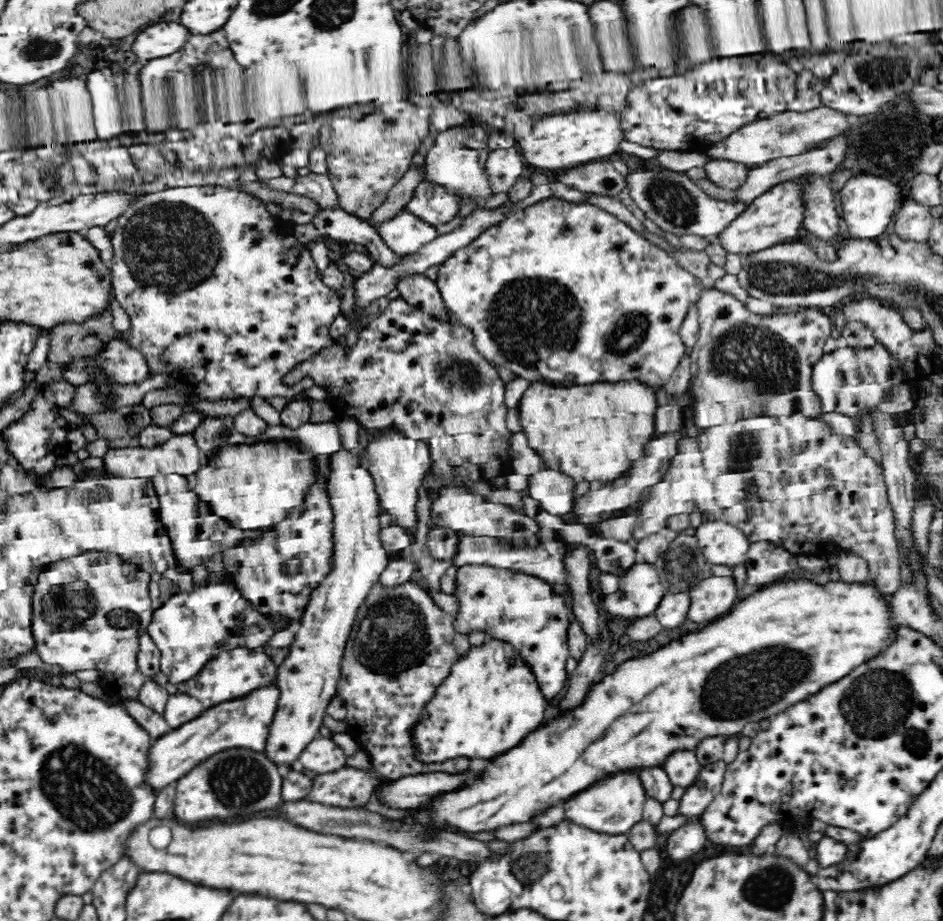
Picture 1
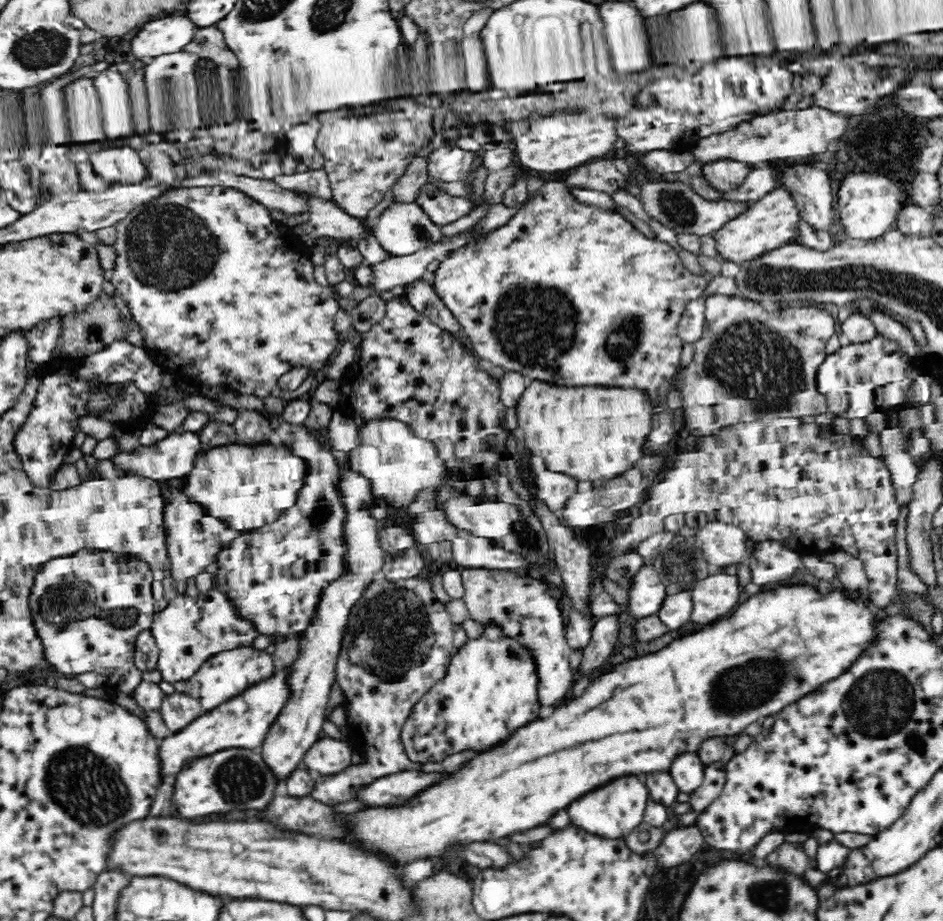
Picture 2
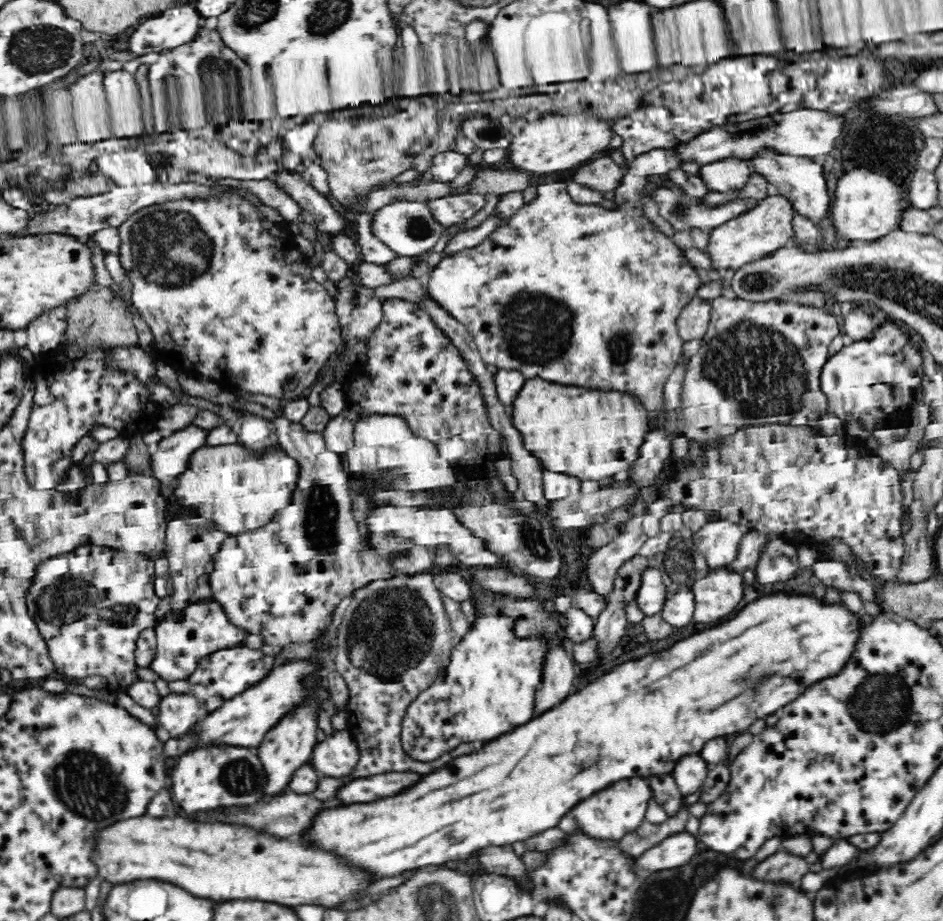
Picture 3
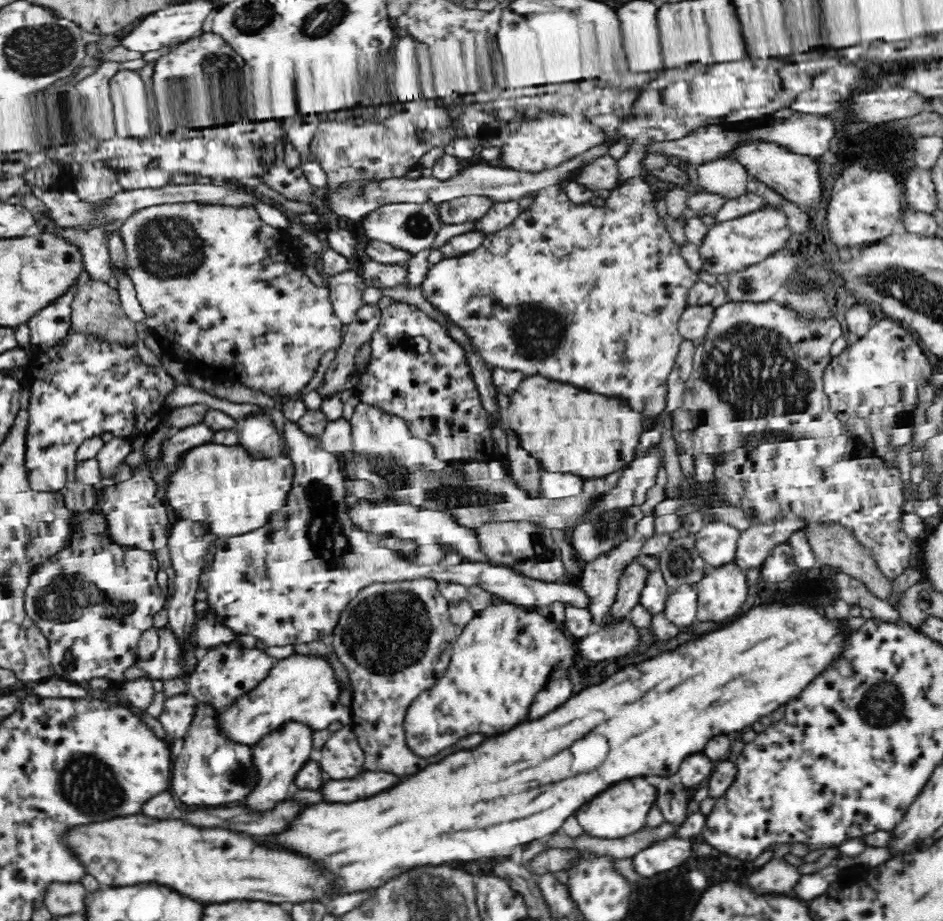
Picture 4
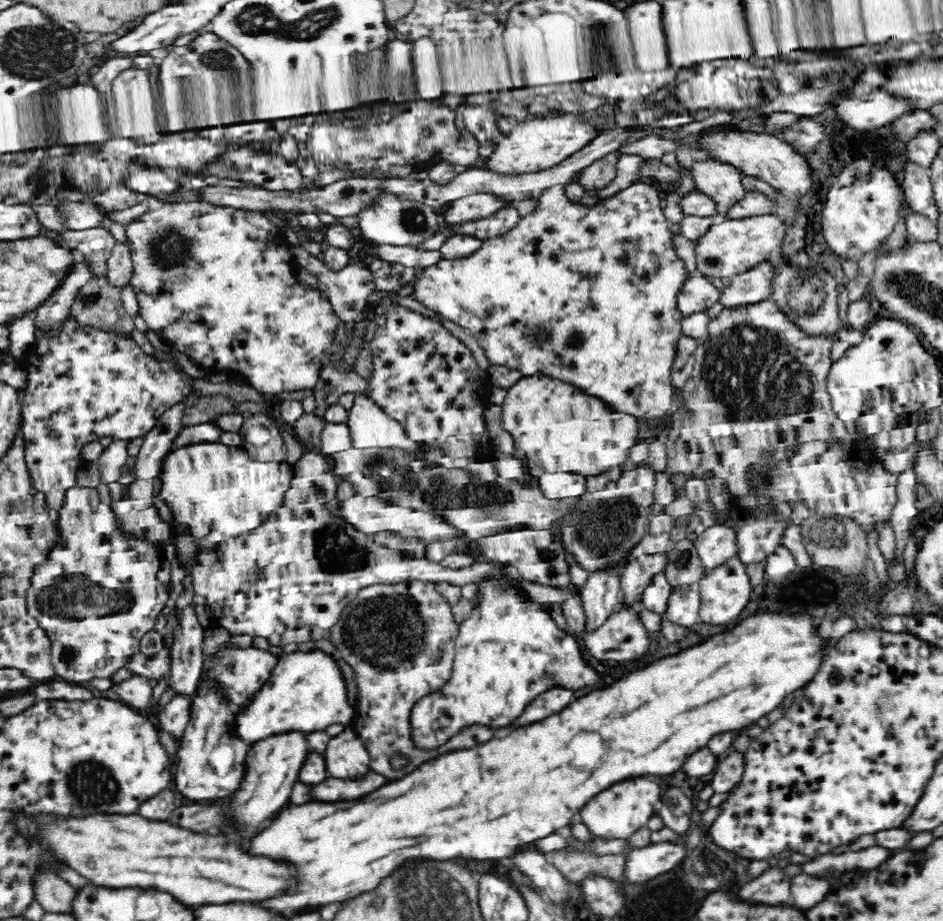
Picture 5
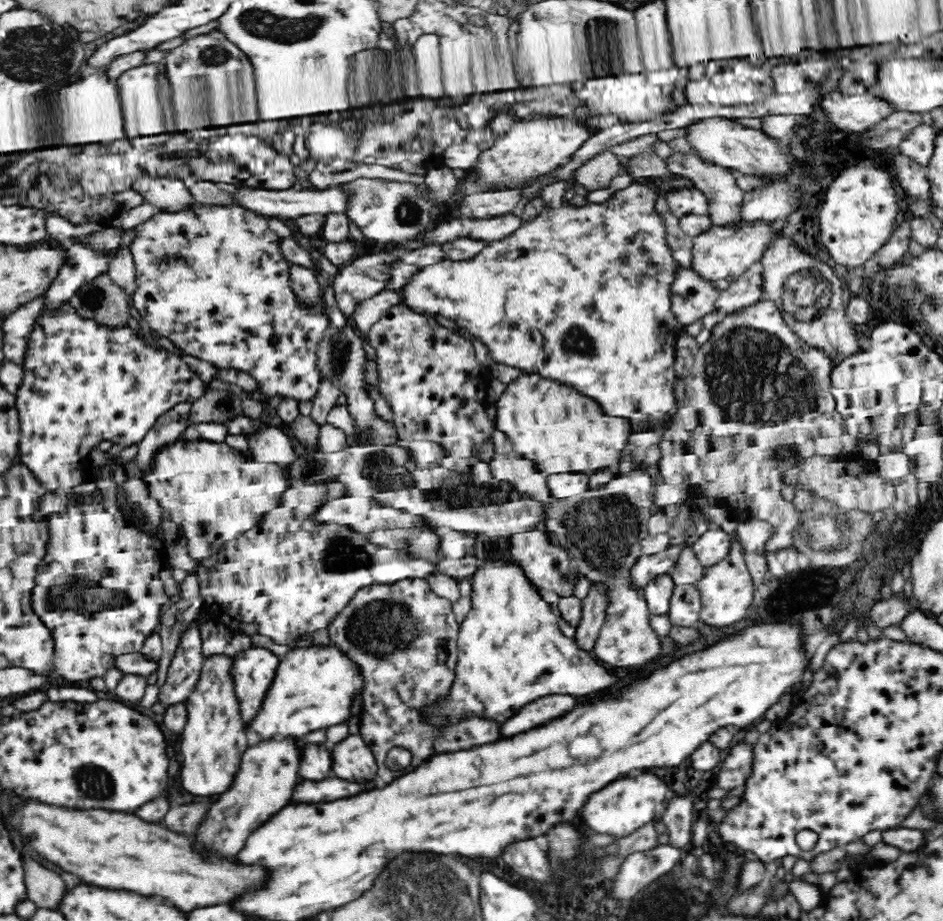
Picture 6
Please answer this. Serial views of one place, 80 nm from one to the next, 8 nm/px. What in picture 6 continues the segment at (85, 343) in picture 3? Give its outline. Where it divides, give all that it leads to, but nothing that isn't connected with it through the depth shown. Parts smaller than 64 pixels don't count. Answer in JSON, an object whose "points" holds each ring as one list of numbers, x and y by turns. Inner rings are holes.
{"points":[[107,273,77,288,68,303,80,316,108,326,126,325,130,314,125,290]]}

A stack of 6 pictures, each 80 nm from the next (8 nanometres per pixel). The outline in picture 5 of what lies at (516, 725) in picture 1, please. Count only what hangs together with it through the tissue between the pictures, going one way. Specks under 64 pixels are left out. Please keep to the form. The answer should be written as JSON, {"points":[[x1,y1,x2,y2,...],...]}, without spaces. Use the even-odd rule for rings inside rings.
{"points":[[511,569,506,573,502,573,499,577,486,577,481,581,478,581,478,599,476,602,476,607,474,607,468,615,468,618,459,624,459,633,456,637,456,654,453,662,452,676,448,680,448,684,444,686,440,691,434,692,430,696,424,696,422,700,418,700,415,704,415,708,412,708,412,730,415,732,415,742,419,748,427,748,427,750,432,750,432,748,438,748,442,746,444,742,448,742,452,736,456,736,462,728,466,728,468,724,488,724,488,726,508,726,516,716,520,716,520,712,524,712,524,708,528,706,537,696,542,695,544,692,549,692,552,688,563,688,563,690,572,690,578,692,578,690,584,690,584,688,594,688,596,684,604,682,604,676,588,664,588,660,584,658,584,652,582,652,583,647,577,643,577,636,573,633,568,633,564,630,560,630,558,625,554,622,550,615,548,605,540,603,540,601,532,601,526,591,514,583,512,577,515,576,515,572]]}

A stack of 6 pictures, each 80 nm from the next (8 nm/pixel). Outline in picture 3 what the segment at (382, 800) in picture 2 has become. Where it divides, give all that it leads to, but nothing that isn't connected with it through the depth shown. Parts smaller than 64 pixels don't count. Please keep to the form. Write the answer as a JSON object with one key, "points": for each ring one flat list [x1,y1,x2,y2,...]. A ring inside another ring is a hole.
{"points":[[387,772,354,778,336,790,336,800,342,804,352,804,360,800,376,800,376,796,392,796,392,792,400,792,404,784,412,784,416,776,416,772]]}

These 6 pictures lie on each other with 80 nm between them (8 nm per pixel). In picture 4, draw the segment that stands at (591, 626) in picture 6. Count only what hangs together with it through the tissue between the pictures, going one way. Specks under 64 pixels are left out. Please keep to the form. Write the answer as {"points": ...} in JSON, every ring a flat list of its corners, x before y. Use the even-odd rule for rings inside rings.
{"points":[[654,516,645,517,636,528,636,534,626,540,626,542,620,544,618,548,614,548,608,555,602,555,594,562,586,564,585,568,581,572,580,587,585,592,588,601,588,612,591,616,592,624,602,625,604,620,609,618,610,610,612,610,612,604,616,602,616,594,618,594,618,584,620,576,624,572,624,569,635,556,641,553,642,545,645,540,648,540,652,535,656,534,653,530]]}

